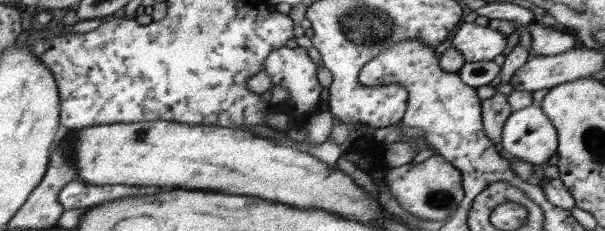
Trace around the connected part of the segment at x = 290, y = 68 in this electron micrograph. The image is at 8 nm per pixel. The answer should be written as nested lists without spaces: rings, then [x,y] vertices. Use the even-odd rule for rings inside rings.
[[[284,45],[275,51],[271,51],[270,54],[267,54],[267,58],[265,58],[264,70],[271,77],[273,86],[287,89],[289,95],[288,102],[291,106],[290,117],[294,121],[294,127],[292,129],[307,128],[309,119],[314,115],[315,109],[318,109],[319,99],[321,97],[320,93],[324,87],[317,80],[317,68],[317,65],[309,57],[307,48],[299,46],[289,48]]]

